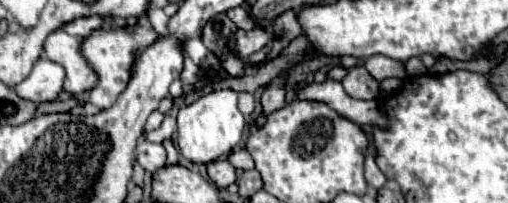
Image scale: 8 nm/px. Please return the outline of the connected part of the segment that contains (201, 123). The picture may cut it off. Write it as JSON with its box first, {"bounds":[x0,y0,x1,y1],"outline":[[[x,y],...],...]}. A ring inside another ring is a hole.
{"bounds":[176,91,246,165],"outline":[[[212,91],[192,105],[186,105],[178,113],[178,131],[176,131],[176,143],[180,153],[190,159],[192,163],[208,165],[222,155],[228,155],[242,137],[242,129],[246,125],[246,117],[240,113],[236,91]]]}

